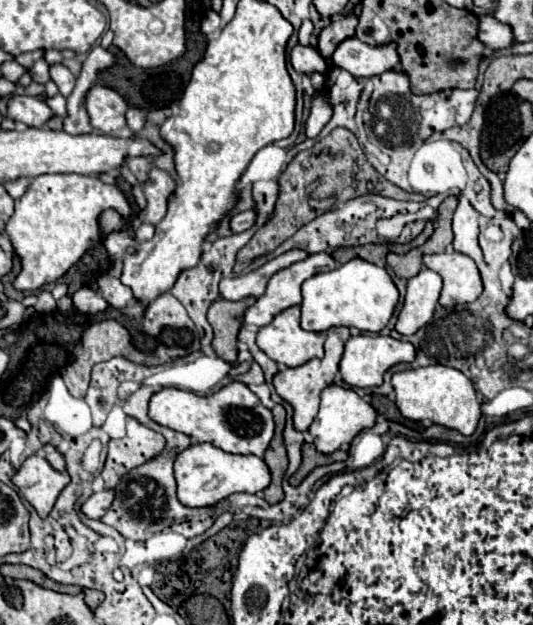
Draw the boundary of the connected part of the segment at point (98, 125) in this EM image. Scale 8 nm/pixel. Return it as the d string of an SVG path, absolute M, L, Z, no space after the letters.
M94 85L86 93L86 111L90 115L90 125L104 135L114 135L126 125L126 101L104 85Z

